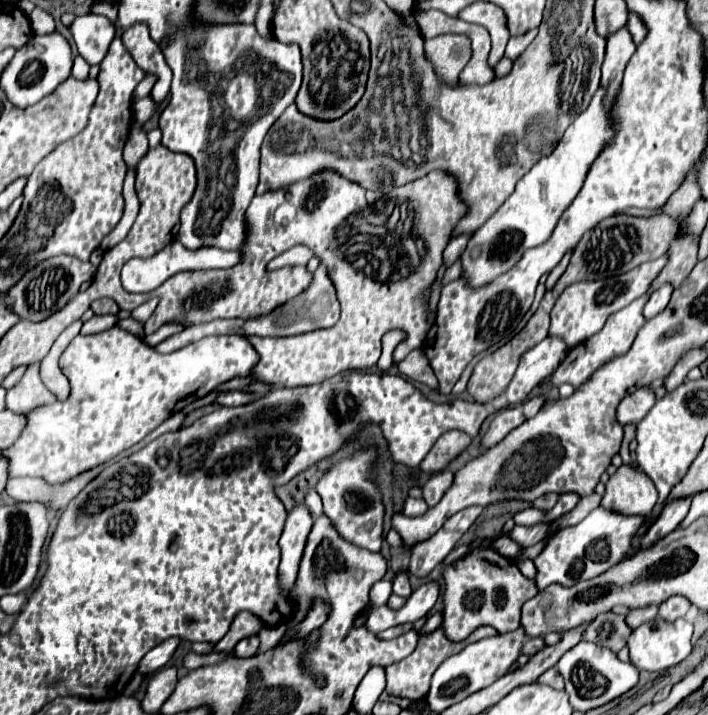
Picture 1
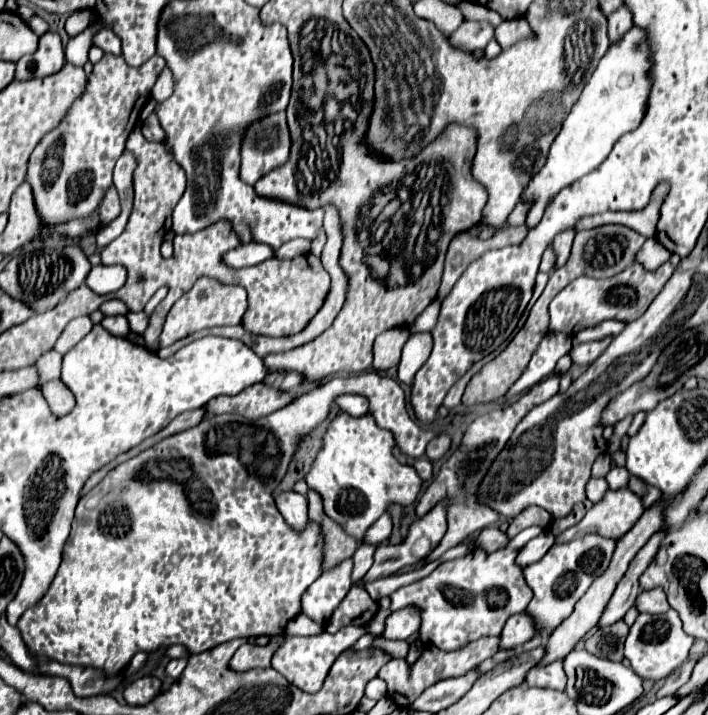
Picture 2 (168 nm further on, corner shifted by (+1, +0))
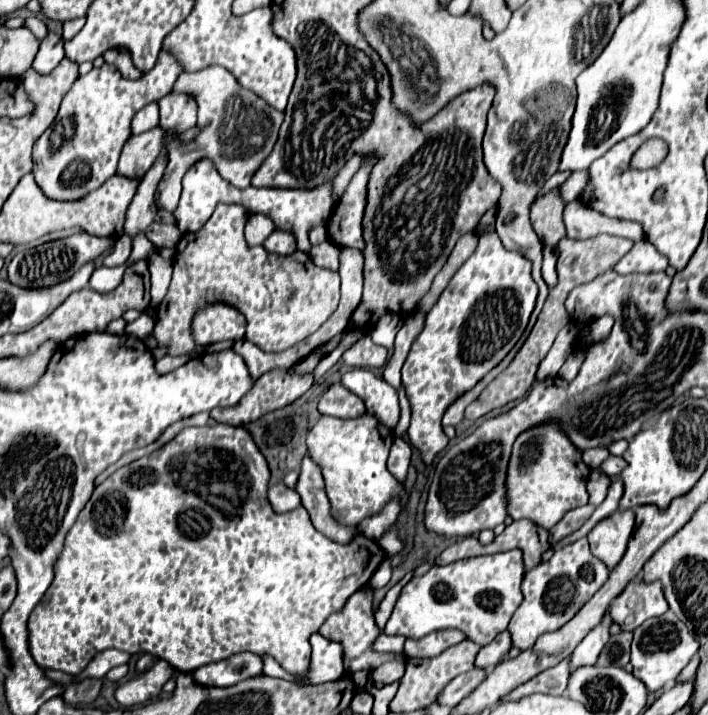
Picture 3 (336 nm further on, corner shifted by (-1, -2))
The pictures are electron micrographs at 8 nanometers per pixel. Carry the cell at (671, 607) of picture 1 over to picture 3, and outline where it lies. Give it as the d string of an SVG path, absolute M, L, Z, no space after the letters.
M632 581L628 587L612 601L610 617L620 625L622 631L634 631L650 617L660 617L668 611L668 603L662 595L658 581L644 583Z

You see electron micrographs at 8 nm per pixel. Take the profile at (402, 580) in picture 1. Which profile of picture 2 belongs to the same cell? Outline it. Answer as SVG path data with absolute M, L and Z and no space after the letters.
M532 525L518 533L500 551L486 553L484 549L474 549L462 559L440 563L428 577L396 589L390 595L390 609L380 609L368 623L368 631L382 635L384 619L388 613L406 605L416 605L422 609L422 625L418 633L426 645L436 645L444 651L456 651L480 637L500 635L506 619L514 613L524 611L532 599L532 589L526 585L522 569L514 563L514 557L530 539L538 537L544 529L546 527L542 525Z

